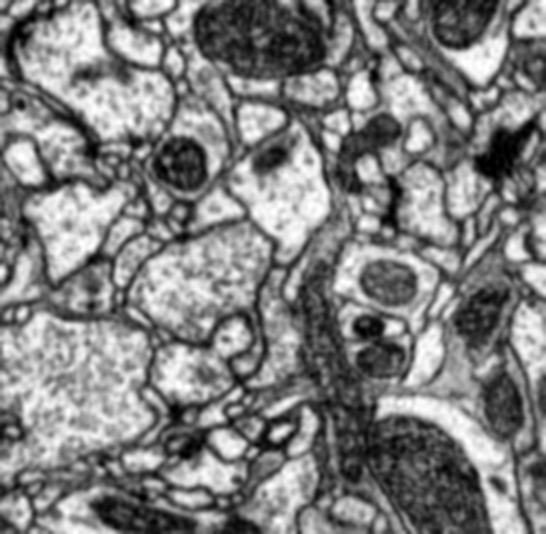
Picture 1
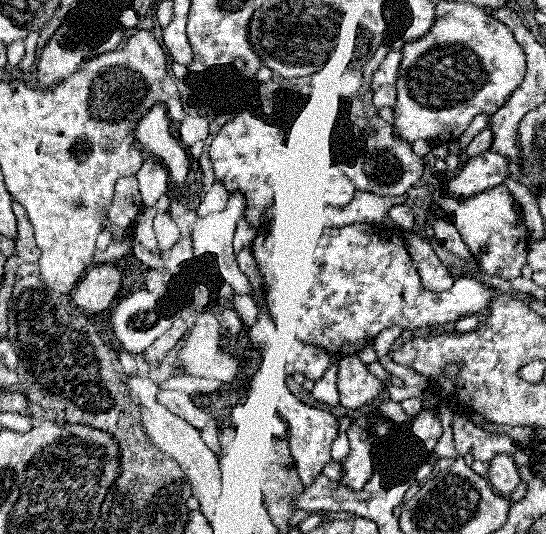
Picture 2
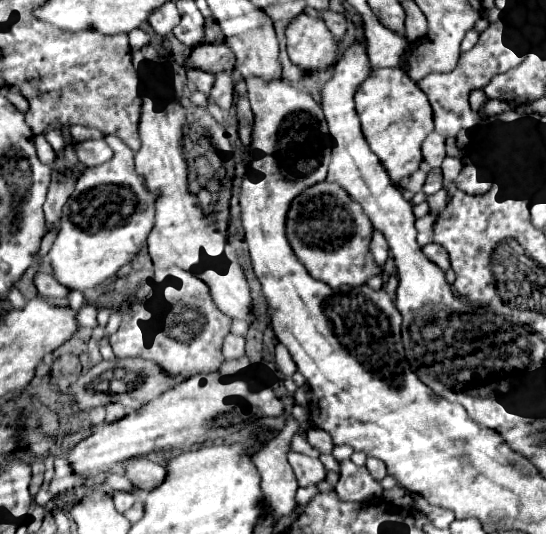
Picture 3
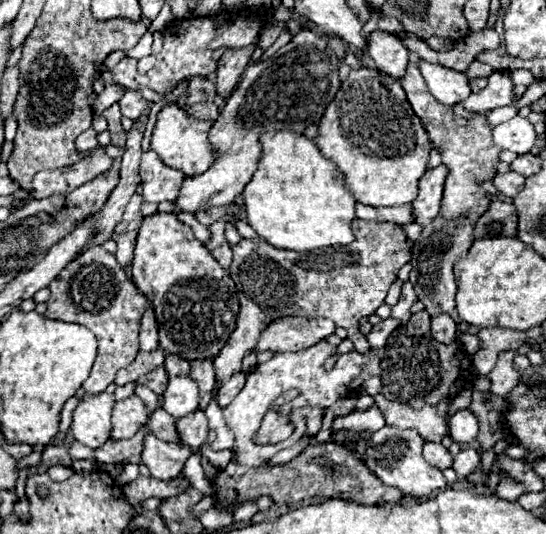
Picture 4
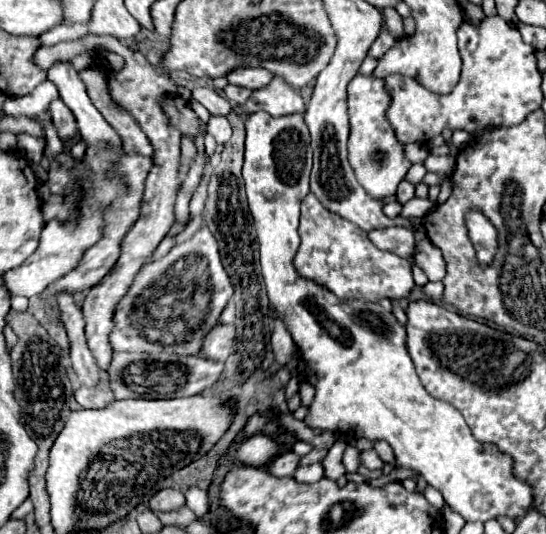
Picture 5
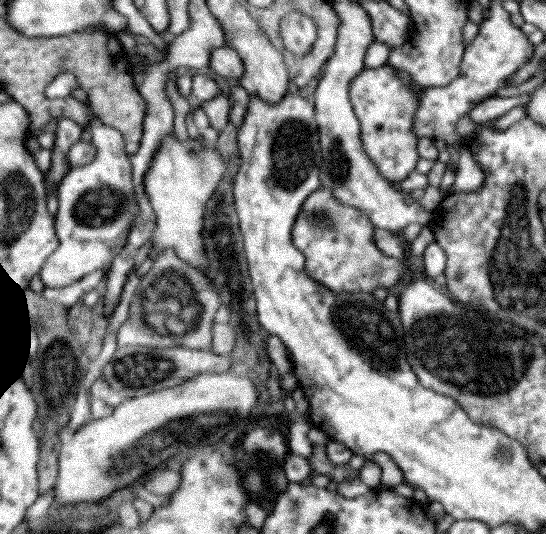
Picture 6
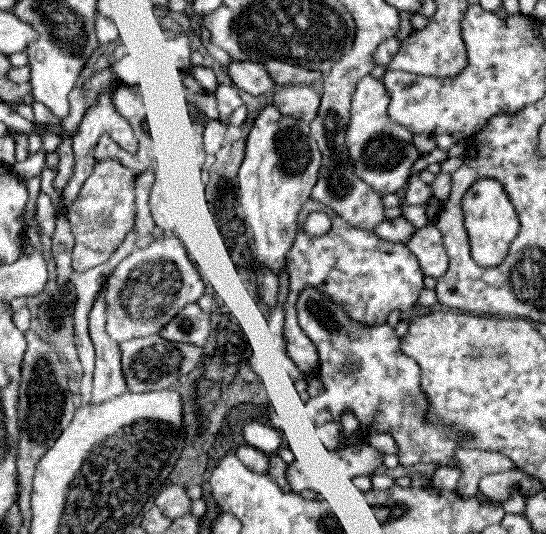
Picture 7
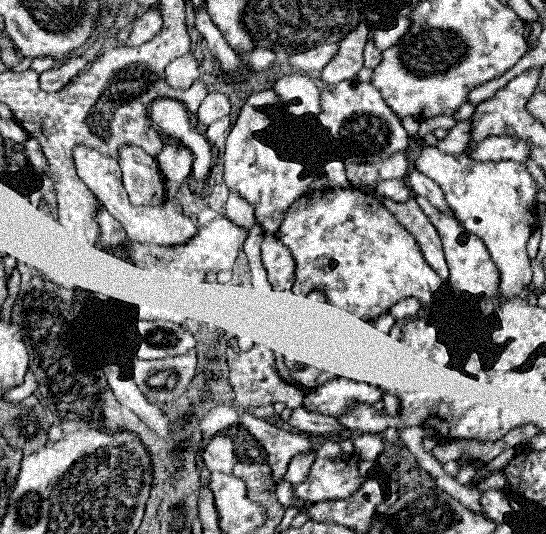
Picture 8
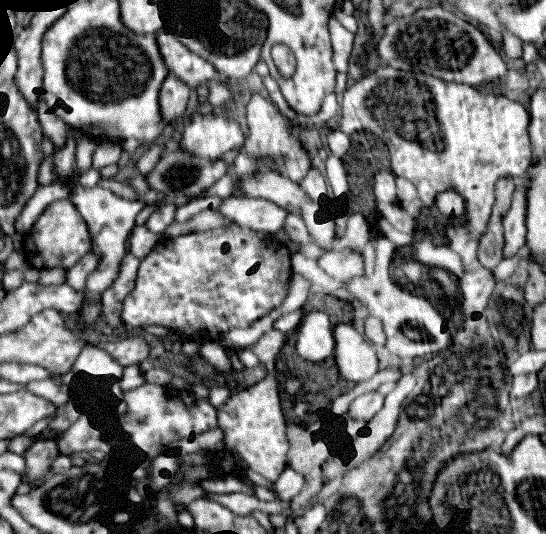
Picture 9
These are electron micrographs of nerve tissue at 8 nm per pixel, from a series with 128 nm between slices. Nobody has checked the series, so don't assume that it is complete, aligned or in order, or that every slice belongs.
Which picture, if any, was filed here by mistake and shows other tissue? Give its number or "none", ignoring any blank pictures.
4

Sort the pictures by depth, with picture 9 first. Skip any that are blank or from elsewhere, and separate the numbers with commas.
9, 2, 8, 1, 7, 5, 6, 3

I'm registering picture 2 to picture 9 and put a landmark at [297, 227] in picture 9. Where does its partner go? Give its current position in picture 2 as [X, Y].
[239, 222]

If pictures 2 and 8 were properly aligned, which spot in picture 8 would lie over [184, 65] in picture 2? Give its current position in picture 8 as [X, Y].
[205, 53]

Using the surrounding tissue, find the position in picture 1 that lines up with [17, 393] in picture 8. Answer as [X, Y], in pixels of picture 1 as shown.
[521, 377]

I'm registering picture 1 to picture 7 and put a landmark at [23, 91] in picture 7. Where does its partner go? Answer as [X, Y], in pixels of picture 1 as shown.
[500, 77]

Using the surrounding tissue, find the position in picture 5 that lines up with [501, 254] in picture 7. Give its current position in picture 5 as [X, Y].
[496, 267]

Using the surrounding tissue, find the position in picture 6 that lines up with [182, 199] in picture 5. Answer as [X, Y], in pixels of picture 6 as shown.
[163, 205]

